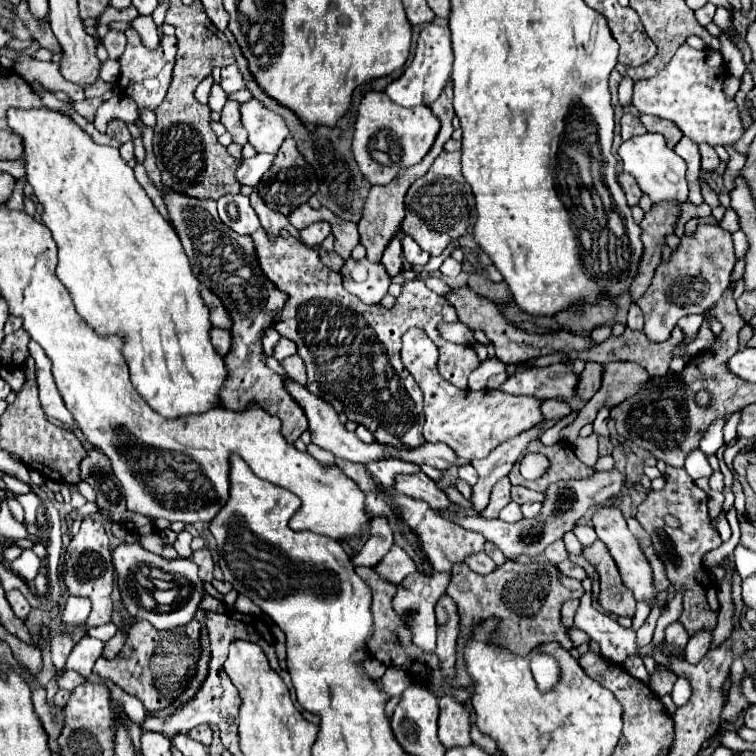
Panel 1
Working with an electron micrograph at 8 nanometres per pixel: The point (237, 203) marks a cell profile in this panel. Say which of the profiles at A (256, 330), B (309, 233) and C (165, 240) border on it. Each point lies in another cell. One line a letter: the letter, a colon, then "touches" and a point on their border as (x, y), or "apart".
A: touches (226, 224)
B: apart
C: apart

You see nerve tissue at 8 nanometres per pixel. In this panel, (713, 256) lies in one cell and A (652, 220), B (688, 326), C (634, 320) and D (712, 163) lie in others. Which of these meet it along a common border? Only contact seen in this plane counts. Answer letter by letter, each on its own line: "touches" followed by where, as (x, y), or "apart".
A: touches (649, 283)
B: touches (687, 315)
C: touches (642, 314)
D: apart

